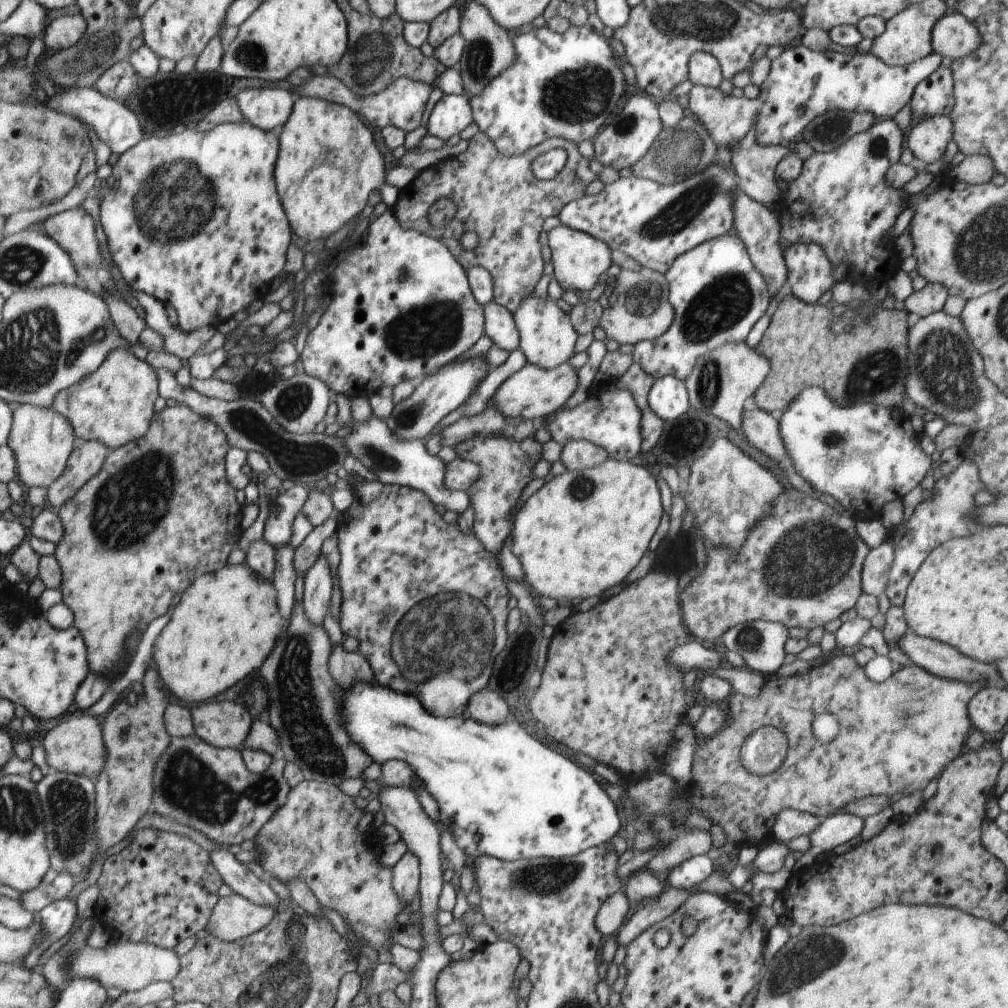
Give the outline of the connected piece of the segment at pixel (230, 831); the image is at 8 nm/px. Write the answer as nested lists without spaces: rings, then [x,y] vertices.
[[[197,735],[171,737],[168,748],[162,752],[154,768],[152,810],[168,820],[193,828],[218,844],[240,845],[257,837],[262,826],[286,804],[291,789],[283,773],[286,763],[280,754],[272,760],[272,764],[264,772],[254,773],[245,765],[240,748],[215,747]]]

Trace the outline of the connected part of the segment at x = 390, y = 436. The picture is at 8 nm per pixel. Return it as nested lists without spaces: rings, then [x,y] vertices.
[[[373,416],[366,422],[351,421],[346,424],[350,426],[352,432],[345,436],[345,446],[348,455],[352,454],[378,478],[378,481],[385,485],[404,485],[424,492],[426,496],[435,504],[440,504],[458,516],[470,506],[470,497],[466,491],[453,491],[446,488],[444,484],[444,472],[446,463],[437,455],[428,454],[426,445],[420,440],[400,440],[396,438],[394,432],[390,432],[385,420],[380,420]]]

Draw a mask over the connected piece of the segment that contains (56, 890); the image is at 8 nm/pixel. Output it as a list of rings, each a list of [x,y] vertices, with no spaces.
[[[50,869],[45,875],[44,881],[34,890],[20,894],[20,906],[39,915],[39,912],[52,902],[66,898],[74,888],[74,878],[70,872],[62,872]]]

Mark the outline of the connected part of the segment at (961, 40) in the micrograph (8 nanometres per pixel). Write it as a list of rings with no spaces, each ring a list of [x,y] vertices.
[[[960,13],[945,14],[932,29],[932,48],[942,58],[964,58],[982,42],[973,21]]]

